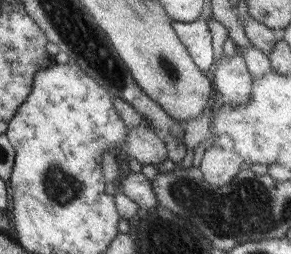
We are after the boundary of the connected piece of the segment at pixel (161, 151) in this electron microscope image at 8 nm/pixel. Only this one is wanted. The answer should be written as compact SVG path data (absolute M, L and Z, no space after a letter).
M147 125L128 129L124 156L145 165L159 165L167 159L165 139Z

